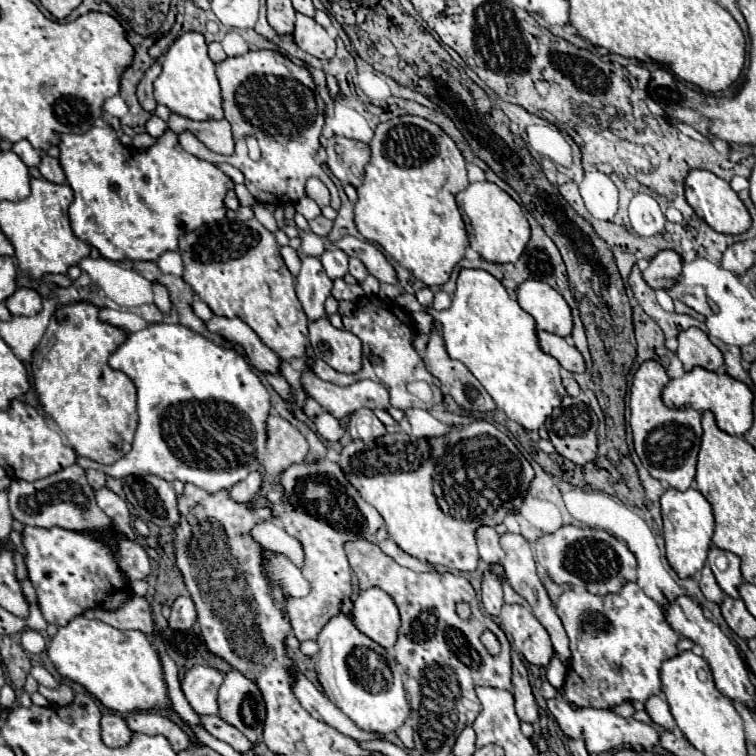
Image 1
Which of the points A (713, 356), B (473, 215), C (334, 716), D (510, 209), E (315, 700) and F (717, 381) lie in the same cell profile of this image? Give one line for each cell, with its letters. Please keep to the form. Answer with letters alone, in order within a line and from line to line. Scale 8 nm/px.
A
B D
C E
F

